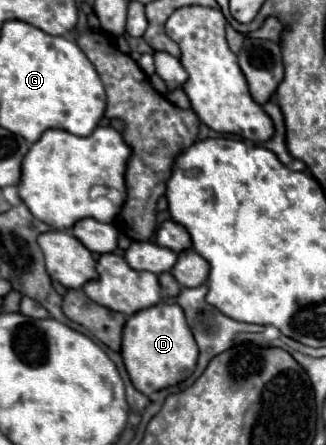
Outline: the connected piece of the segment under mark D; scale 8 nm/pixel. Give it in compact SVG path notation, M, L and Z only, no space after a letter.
M153 305L131 315L123 327L121 357L125 361L129 379L137 391L151 395L189 377L197 363L197 343L185 323L185 315L177 305Z

